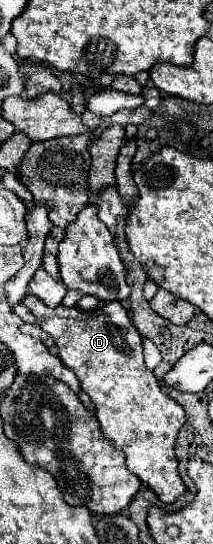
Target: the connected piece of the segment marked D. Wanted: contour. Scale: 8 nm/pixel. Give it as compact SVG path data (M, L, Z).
M24 296L22 306L26 306L38 320L36 324L54 338L60 360L76 374L82 390L96 406L102 436L112 448L124 454L128 470L136 474L142 484L150 486L164 504L176 502L186 492L174 456L176 434L184 424L184 410L162 392L158 378L144 366L142 336L130 322L126 308L120 302L106 302L88 312L76 306L48 308L36 296Z

